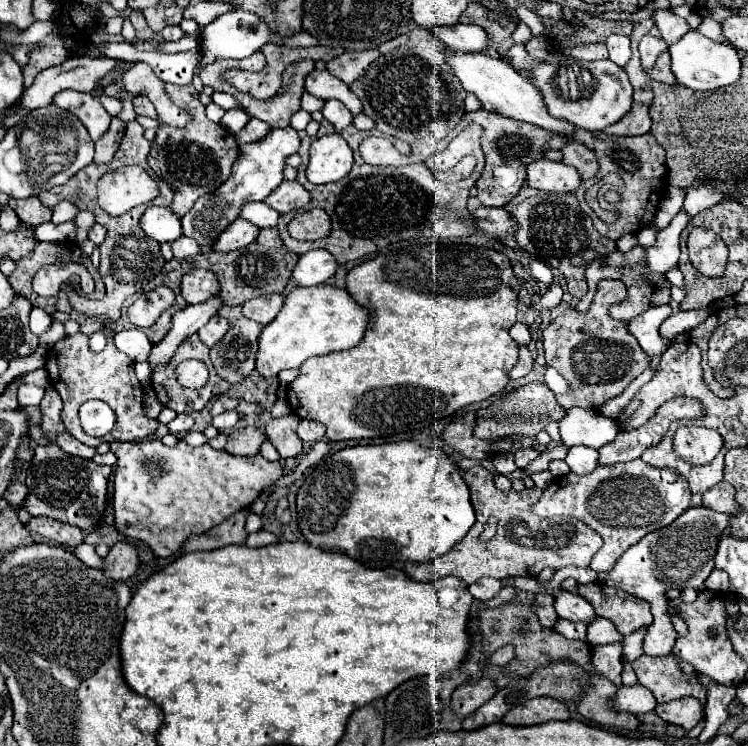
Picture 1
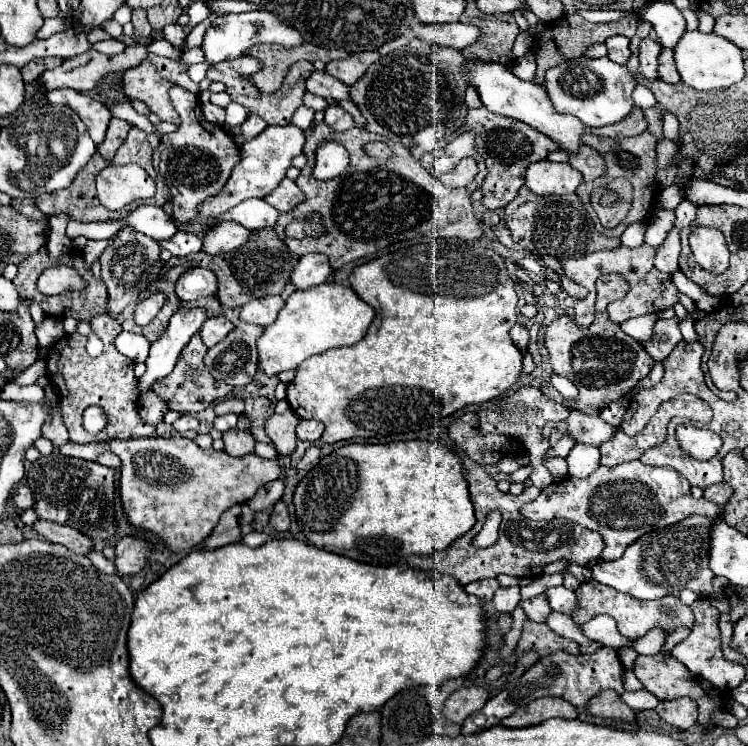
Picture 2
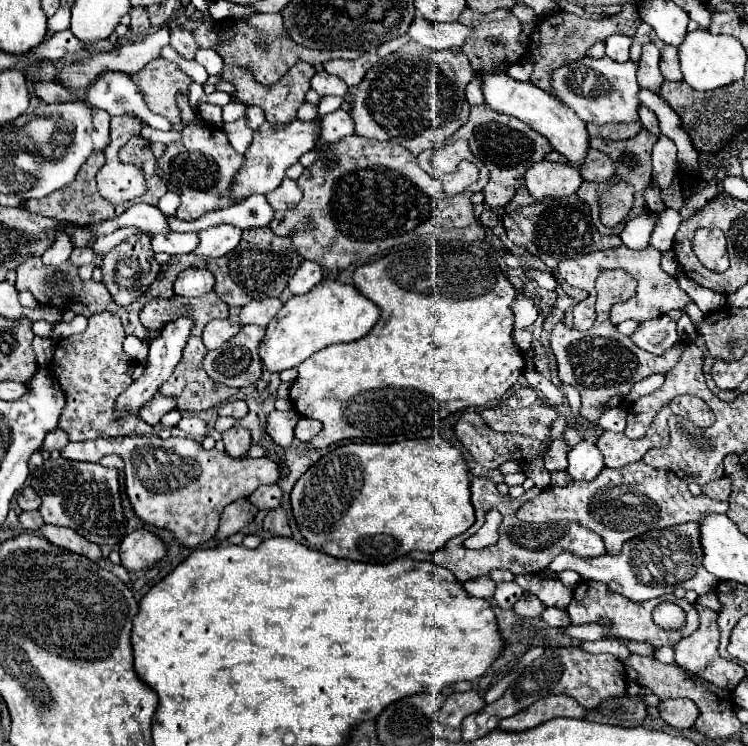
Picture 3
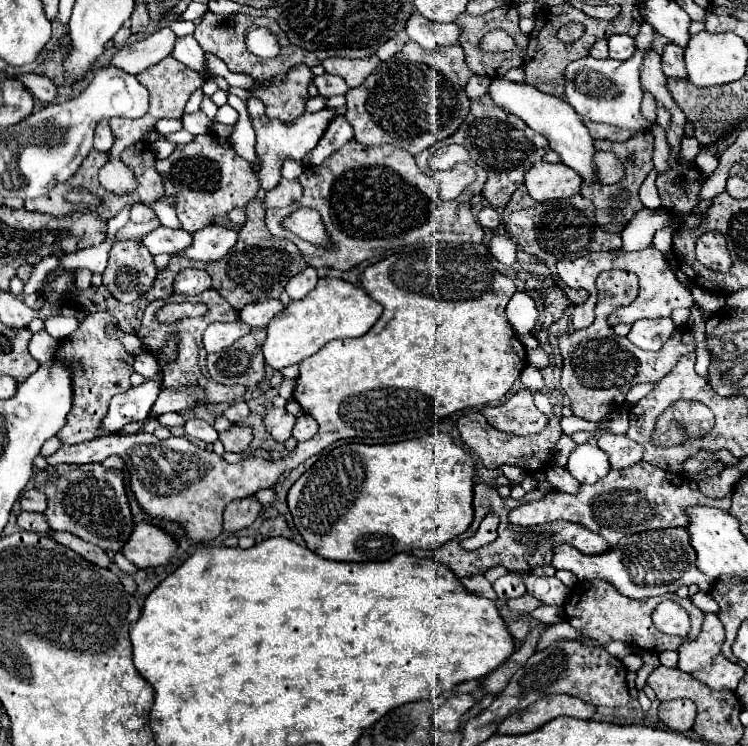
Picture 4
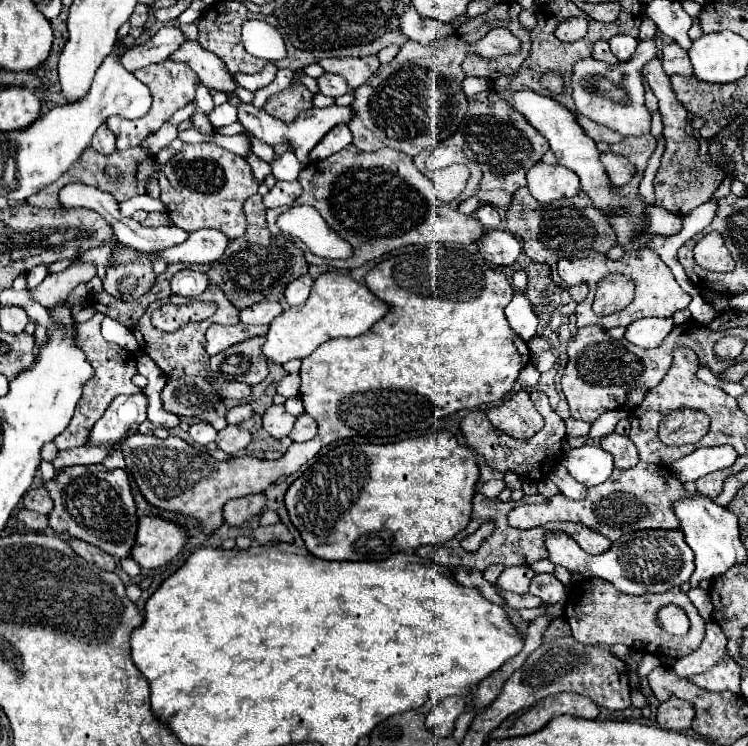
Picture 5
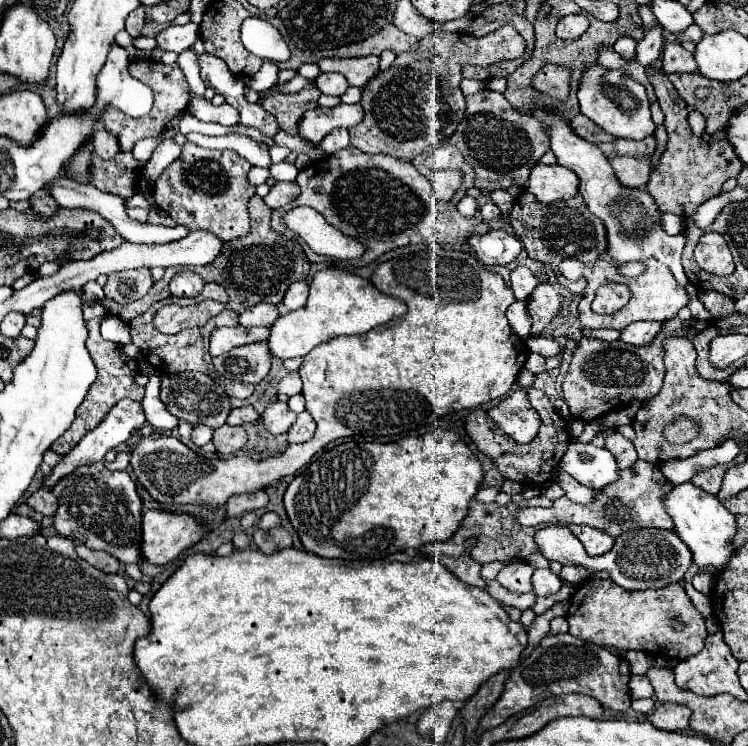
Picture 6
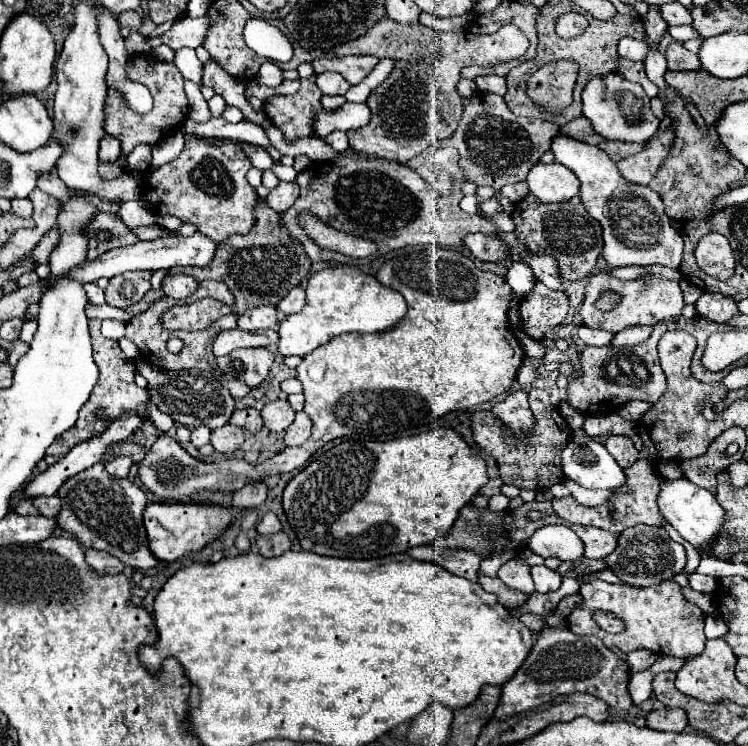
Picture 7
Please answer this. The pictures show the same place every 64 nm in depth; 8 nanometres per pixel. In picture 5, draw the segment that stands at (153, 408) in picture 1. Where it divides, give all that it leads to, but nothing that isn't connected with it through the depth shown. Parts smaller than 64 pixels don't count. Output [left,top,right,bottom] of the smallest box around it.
[162,376,226,430]

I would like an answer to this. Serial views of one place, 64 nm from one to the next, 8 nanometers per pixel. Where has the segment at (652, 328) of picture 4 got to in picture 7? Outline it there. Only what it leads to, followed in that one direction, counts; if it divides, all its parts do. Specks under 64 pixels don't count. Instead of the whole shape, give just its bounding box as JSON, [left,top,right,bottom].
[610,326,652,348]

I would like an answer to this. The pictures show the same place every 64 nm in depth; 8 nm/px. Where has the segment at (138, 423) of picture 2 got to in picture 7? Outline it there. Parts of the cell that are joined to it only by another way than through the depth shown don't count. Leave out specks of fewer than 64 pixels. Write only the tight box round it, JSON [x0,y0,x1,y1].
[46,320,148,456]

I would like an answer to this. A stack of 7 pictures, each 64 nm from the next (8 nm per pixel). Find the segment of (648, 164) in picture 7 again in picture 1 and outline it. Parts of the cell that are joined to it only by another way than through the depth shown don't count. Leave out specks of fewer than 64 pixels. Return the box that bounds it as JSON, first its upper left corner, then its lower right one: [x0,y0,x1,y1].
[562,140,600,180]

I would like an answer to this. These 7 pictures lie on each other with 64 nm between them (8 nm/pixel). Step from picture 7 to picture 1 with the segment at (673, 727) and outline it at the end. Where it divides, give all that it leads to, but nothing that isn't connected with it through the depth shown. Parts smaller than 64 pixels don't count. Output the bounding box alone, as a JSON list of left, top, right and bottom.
[656,698,702,730]

